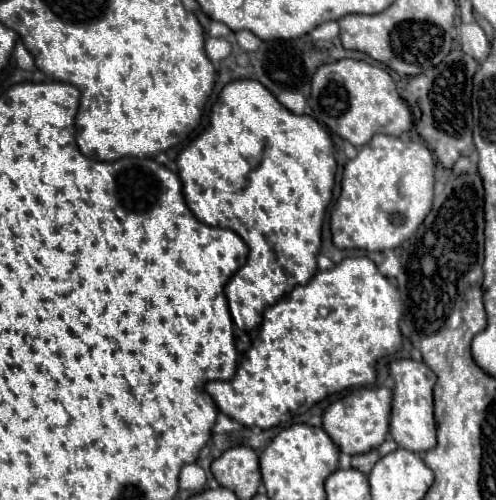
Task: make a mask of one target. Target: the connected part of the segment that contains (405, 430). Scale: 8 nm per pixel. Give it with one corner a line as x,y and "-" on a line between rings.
413,359
393,361
389,365
389,371
391,371
391,377
395,379
393,411
391,411
391,425
389,425
391,437
395,439
397,449
425,453
437,445
435,419
433,419
433,385
437,377
425,363
417,363

